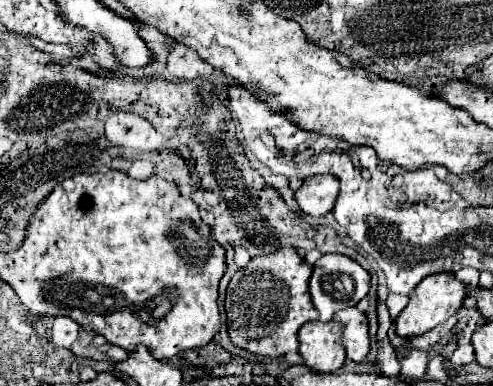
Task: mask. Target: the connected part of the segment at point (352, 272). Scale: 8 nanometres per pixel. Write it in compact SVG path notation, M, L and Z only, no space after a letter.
M324 254L312 268L310 276L310 296L320 312L320 320L328 322L332 316L348 306L356 306L358 300L362 300L368 294L370 288L370 274L352 258L344 254Z

